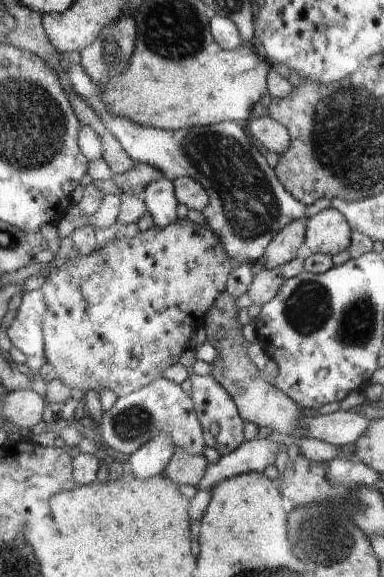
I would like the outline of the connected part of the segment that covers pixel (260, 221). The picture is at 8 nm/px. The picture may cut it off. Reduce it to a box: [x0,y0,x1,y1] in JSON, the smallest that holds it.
[63,56,310,266]

